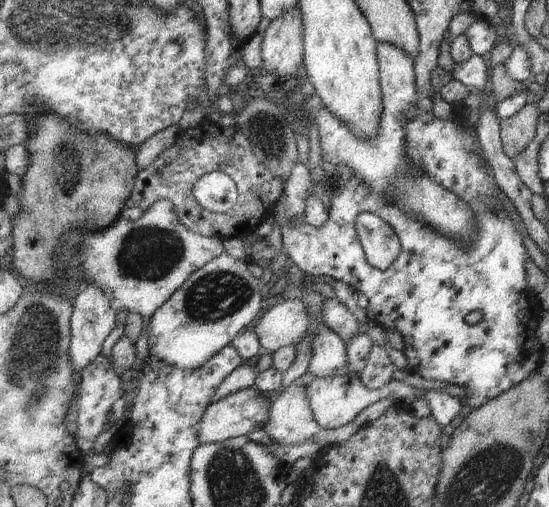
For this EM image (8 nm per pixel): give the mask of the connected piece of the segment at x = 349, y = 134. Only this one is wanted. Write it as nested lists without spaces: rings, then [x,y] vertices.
[[[381,43],[378,45],[378,61],[380,62],[380,77],[383,91],[383,116],[378,133],[374,137],[356,137],[349,125],[343,124],[328,108],[325,108],[318,101],[317,115],[314,118],[319,132],[319,143],[321,146],[321,158],[333,164],[341,162],[348,166],[353,175],[361,175],[368,184],[379,194],[383,193],[388,201],[395,203],[400,209],[415,215],[418,221],[425,223],[434,231],[455,239],[460,243],[472,241],[474,237],[474,217],[468,205],[452,192],[444,189],[438,182],[432,181],[426,174],[421,174],[405,150],[405,118],[411,106],[417,100],[416,86],[413,84],[413,62],[410,56],[400,51],[395,45]]]

